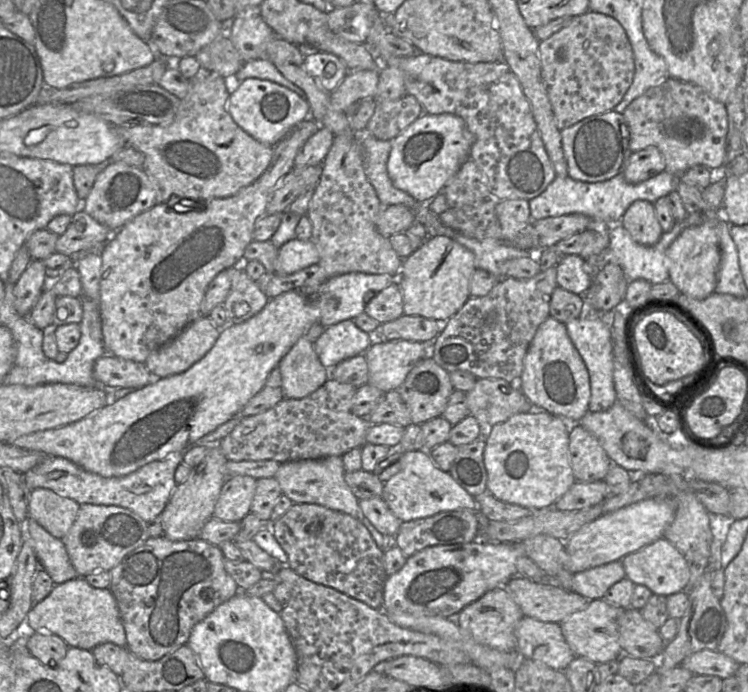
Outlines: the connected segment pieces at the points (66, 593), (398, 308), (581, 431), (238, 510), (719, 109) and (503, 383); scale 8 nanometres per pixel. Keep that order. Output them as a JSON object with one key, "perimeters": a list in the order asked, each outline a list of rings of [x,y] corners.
{"perimeters":[[[[78,576],[62,584],[56,584],[45,599],[33,604],[26,620],[30,631],[54,633],[69,647],[91,651],[103,643],[114,643],[124,648],[127,646],[115,597],[109,588],[92,587],[85,577]]],[[[394,282],[381,290],[366,303],[365,313],[380,324],[396,320],[403,313],[403,297],[400,285]]],[[[579,423],[570,424],[569,451],[576,482],[604,480],[612,466],[598,439]]],[[[251,476],[228,477],[216,501],[213,517],[225,522],[240,522],[250,513],[255,490],[256,479]]],[[[667,77],[635,99],[622,115],[630,132],[630,151],[656,147],[664,156],[665,171],[673,175],[680,176],[695,165],[721,171],[729,160],[726,106],[695,84]]],[[[500,378],[477,379],[473,389],[466,393],[466,400],[470,415],[478,420],[485,431],[515,414],[536,410],[516,383]]]]}

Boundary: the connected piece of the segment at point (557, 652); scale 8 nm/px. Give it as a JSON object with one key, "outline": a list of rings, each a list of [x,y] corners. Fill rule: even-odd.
{"outline":[[[524,616],[515,628],[516,652],[521,658],[540,661],[563,671],[576,657],[565,640],[560,624]]]}

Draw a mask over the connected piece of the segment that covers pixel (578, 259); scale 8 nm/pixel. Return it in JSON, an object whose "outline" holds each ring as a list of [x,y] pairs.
{"outline":[[[579,255],[561,256],[557,268],[557,284],[578,295],[584,295],[592,283],[592,275],[588,271],[586,261]]]}

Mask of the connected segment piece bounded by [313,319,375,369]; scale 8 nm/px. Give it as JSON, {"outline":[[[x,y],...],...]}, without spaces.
{"outline":[[[347,319],[325,328],[313,347],[321,364],[332,369],[346,359],[363,354],[374,341],[373,335]]]}

